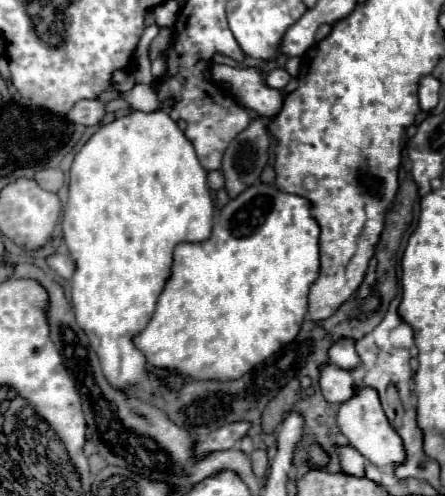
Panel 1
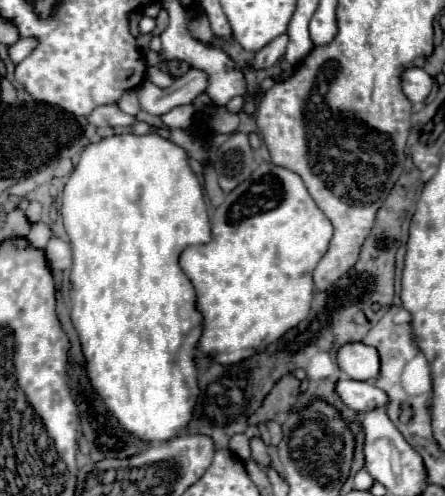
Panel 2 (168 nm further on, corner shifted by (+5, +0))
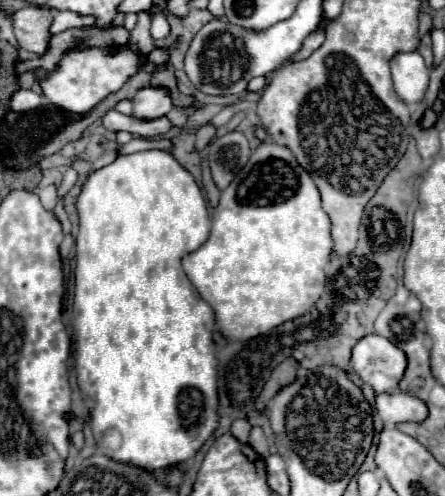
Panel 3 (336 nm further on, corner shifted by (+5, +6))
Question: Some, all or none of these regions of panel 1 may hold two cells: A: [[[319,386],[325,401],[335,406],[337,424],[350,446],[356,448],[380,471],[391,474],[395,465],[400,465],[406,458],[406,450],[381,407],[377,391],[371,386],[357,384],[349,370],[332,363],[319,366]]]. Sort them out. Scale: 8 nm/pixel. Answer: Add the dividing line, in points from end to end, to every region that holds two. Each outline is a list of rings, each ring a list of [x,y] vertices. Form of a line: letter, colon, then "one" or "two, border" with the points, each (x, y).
A: two, border (357, 384), (353, 388), (352, 394), (345, 401), (341, 401), (335, 406)

